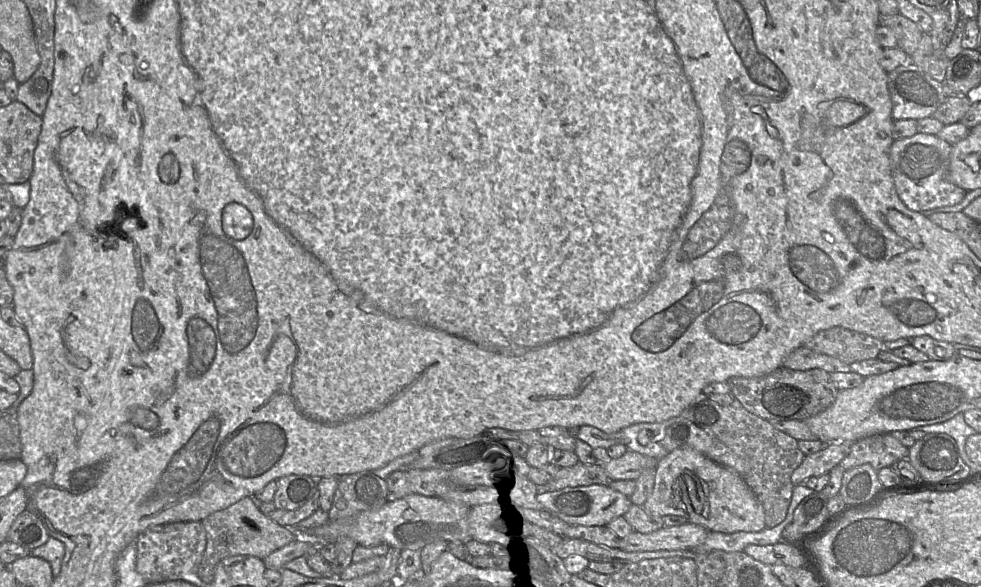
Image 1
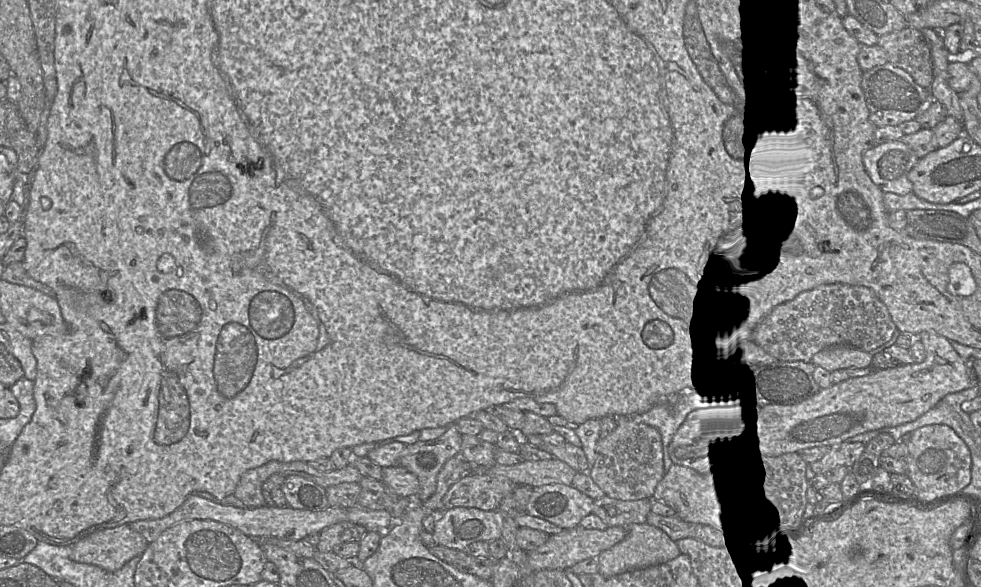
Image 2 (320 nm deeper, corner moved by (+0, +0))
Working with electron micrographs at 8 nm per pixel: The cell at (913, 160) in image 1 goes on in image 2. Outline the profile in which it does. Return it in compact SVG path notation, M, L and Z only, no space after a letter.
M901 140L875 145L863 153L862 159L870 179L883 192L898 195L912 192L908 173L919 158Z

